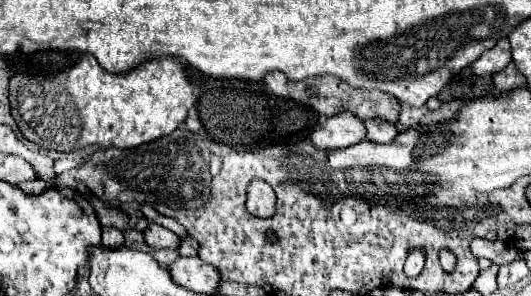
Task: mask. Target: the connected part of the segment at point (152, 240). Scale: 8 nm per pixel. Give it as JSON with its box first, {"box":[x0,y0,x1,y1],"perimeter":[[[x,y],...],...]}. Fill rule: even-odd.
{"box":[144,222,180,248],"perimeter":[[[150,222],[148,228],[144,230],[144,240],[150,248],[178,248],[180,244],[180,238],[174,232],[154,222]]]}

